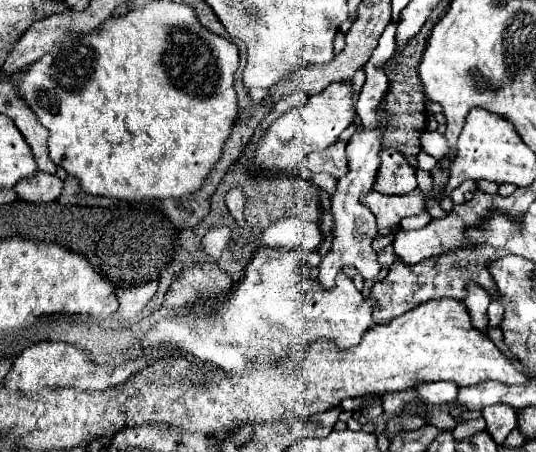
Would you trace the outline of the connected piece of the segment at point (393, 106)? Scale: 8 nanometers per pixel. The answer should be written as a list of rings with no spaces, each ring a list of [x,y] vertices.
[[[428,17],[428,21],[422,25],[420,33],[414,35],[408,45],[396,53],[394,57],[390,57],[384,63],[384,73],[388,77],[388,91],[384,95],[384,115],[388,117],[388,129],[384,129],[384,137],[382,137],[382,145],[384,149],[398,149],[402,153],[402,157],[416,157],[418,155],[418,145],[420,145],[420,135],[426,127],[426,109],[424,109],[424,89],[420,89],[420,77],[416,77],[416,65],[420,65],[420,57],[426,49],[426,41],[430,31],[434,29],[432,17]]]

